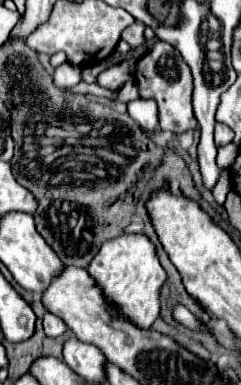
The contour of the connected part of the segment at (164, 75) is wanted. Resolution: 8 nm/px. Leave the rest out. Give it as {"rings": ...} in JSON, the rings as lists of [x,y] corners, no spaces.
{"rings":[[[156,42],[148,54],[144,54],[136,64],[136,82],[142,98],[152,98],[158,102],[160,128],[182,134],[188,128],[196,128],[196,118],[192,112],[192,74],[176,46],[168,42]]]}

